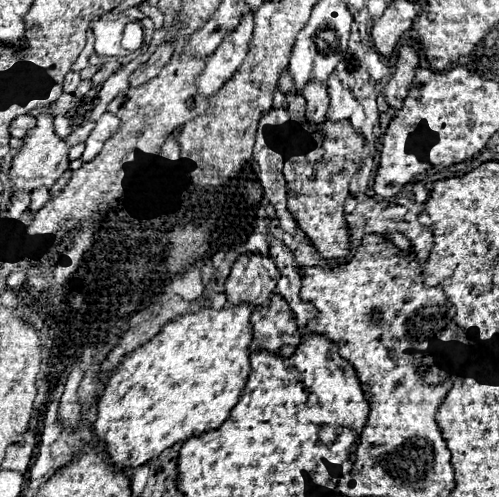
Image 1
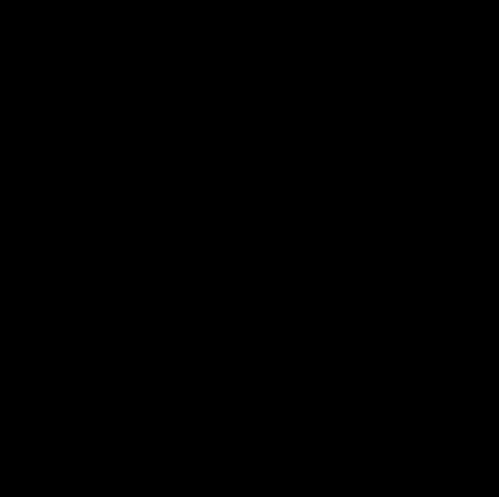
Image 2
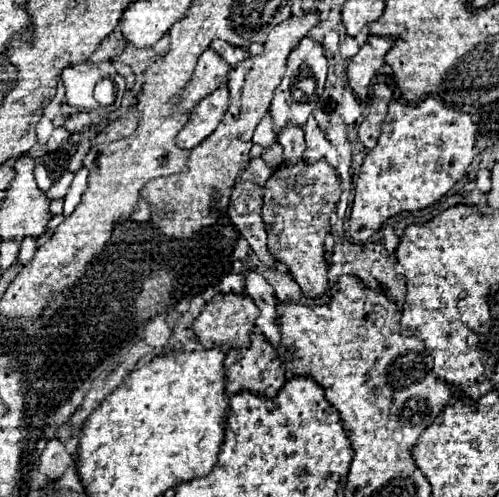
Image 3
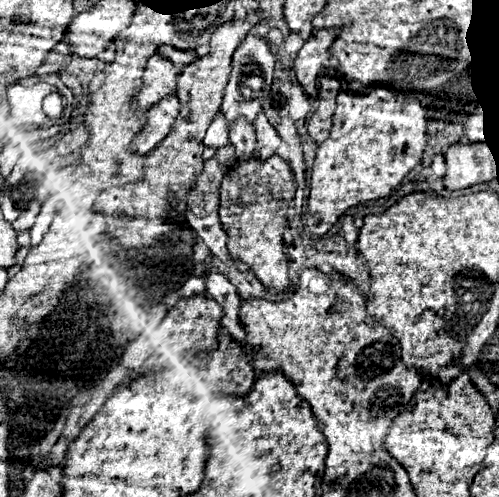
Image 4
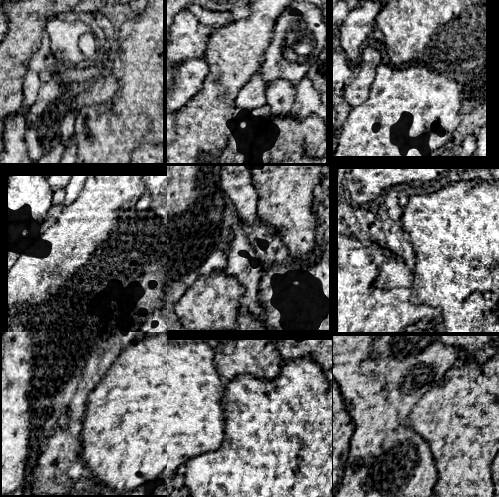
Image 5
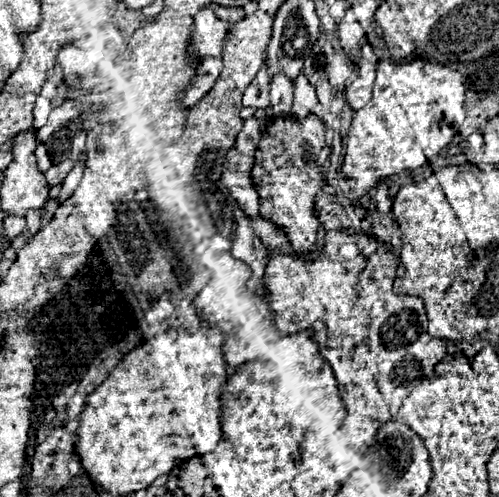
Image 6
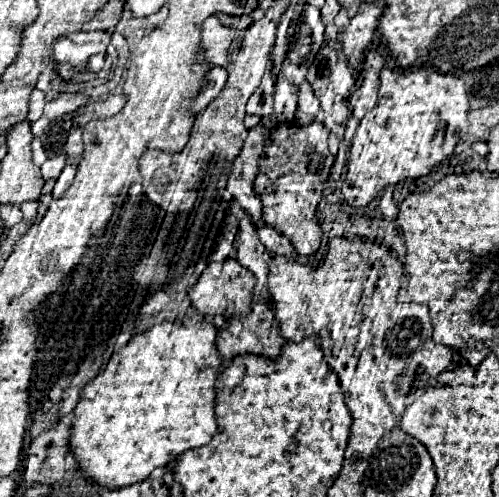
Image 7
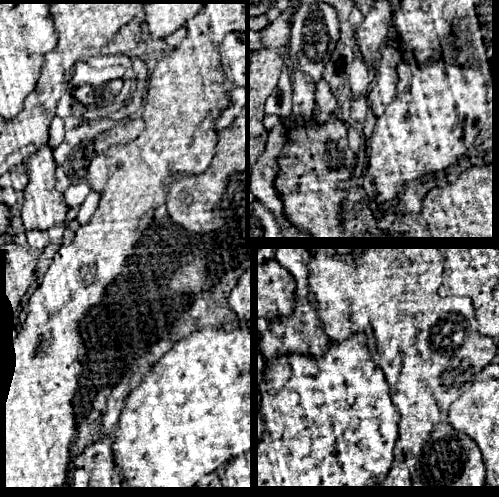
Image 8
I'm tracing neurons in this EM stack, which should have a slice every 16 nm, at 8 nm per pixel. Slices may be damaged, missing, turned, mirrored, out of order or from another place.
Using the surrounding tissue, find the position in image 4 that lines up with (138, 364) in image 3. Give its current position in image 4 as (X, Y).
(118, 387)

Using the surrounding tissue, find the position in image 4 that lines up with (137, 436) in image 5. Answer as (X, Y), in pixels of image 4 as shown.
(114, 488)

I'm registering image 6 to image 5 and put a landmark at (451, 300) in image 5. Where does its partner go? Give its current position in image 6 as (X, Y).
(432, 290)

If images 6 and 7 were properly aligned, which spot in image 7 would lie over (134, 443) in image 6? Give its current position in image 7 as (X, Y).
(130, 435)

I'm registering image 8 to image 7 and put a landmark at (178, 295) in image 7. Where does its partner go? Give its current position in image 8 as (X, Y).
(218, 301)

